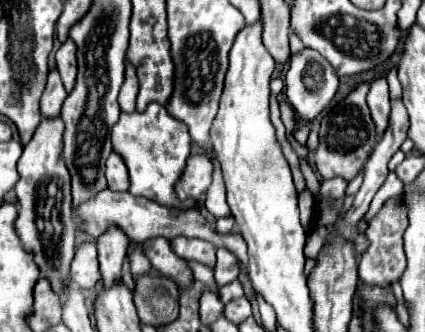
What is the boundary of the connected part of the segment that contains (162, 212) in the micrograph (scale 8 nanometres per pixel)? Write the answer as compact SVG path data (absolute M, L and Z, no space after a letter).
M107 188L101 194L97 194L95 200L89 200L89 202L85 202L85 204L81 204L77 208L77 214L73 214L73 220L79 226L77 216L81 216L85 220L85 232L91 234L93 238L99 238L105 228L109 230L109 226L117 226L117 228L125 230L129 240L137 242L137 244L141 244L141 242L145 242L149 238L155 238L155 236L163 236L167 240L171 240L175 236L201 238L201 240L213 242L215 246L225 246L227 250L231 250L239 258L243 268L247 268L247 264L249 264L245 240L239 234L217 234L207 224L207 220L199 214L199 210L193 210L193 208L183 210L183 208L161 206L157 202L149 202L147 198L133 198L133 194L129 194L129 192L113 192L113 190Z

